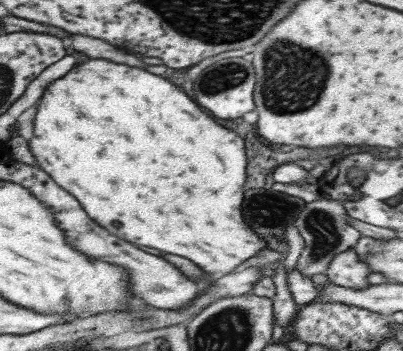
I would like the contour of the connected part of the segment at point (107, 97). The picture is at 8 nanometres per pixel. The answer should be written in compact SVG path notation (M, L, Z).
M88 59L88 61L74 64L74 67L60 79L51 81L50 85L45 87L44 93L37 100L35 107L32 137L27 141L27 144L36 165L50 175L50 179L54 183L58 183L64 191L68 191L82 205L82 209L88 213L88 217L92 221L96 221L100 227L104 227L108 233L112 233L128 243L134 243L134 245L152 247L152 249L158 249L164 253L186 257L188 261L196 263L198 269L217 276L236 271L234 269L236 265L240 265L242 261L246 261L252 255L256 256L258 251L265 247L262 238L254 235L242 223L240 205L242 205L242 185L244 185L244 165L246 165L242 139L236 133L216 125L212 121L212 117L202 113L200 107L190 97L186 97L178 87L174 87L166 79L152 75L144 69L128 67L126 64L110 63L106 59Z

